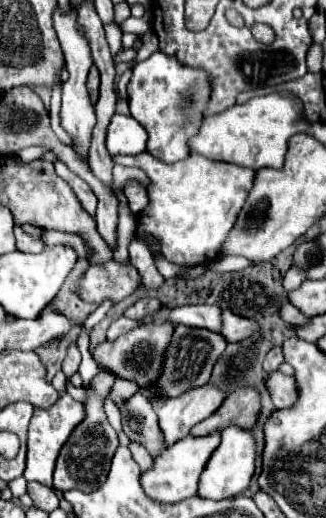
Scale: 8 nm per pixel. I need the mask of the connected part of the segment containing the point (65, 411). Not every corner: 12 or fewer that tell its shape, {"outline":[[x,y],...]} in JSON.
{"outline":[[67,393],[29,421],[23,477],[53,487],[61,447],[85,419]]}

